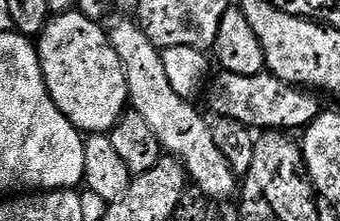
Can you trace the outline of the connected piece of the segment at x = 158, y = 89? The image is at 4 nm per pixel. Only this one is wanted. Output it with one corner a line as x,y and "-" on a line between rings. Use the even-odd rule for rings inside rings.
117,20
113,25
108,25
107,31
111,46
125,71
132,111
143,114
143,122
151,126
151,134
159,138
162,149
168,155
179,161
188,179
200,192
204,192
214,201
227,199
232,192
234,195
238,191
239,178
234,175
223,154
219,154
219,146
211,142
209,120
201,117
188,99
175,94
174,87
167,78
162,49
146,38
140,23
130,20

